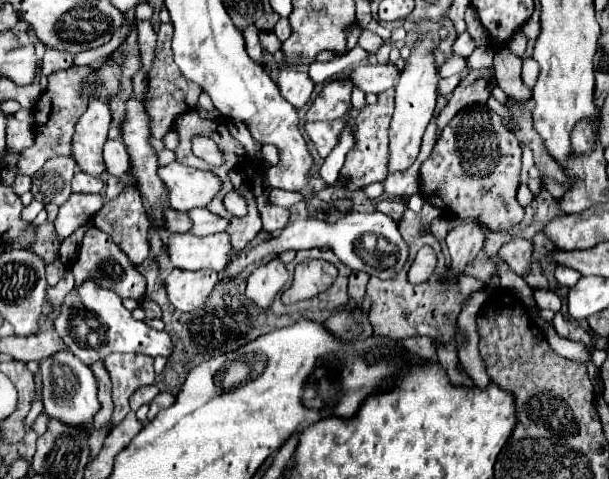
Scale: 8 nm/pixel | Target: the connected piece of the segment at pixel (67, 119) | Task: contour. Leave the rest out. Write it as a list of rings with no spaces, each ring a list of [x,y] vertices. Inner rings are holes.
[[[70,67],[64,71],[56,71],[48,77],[50,85],[44,91],[44,95],[38,101],[38,109],[36,109],[36,123],[34,123],[34,131],[36,131],[36,141],[32,147],[24,149],[20,153],[20,161],[18,161],[18,173],[24,175],[34,175],[46,159],[58,157],[58,155],[72,155],[72,135],[74,135],[74,125],[78,123],[80,115],[86,111],[86,99],[80,97],[82,91],[82,83],[88,77],[88,73],[92,71],[90,67]]]

